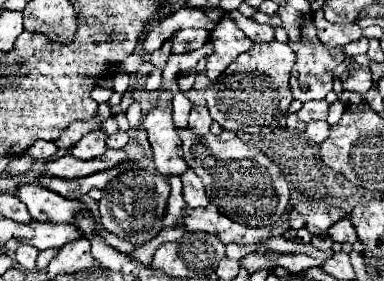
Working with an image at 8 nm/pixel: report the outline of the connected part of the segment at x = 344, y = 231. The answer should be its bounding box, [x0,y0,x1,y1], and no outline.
[327,218,357,244]

